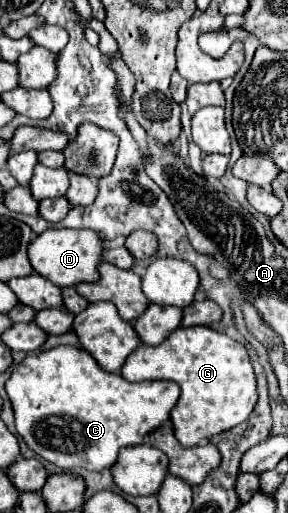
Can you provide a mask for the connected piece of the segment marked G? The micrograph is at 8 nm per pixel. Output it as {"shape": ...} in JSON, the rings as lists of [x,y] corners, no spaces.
{"shape":[[[211,327],[177,329],[159,347],[137,347],[137,351],[127,357],[121,375],[129,381],[171,379],[181,387],[181,397],[171,411],[171,421],[183,447],[201,445],[213,435],[247,421],[257,403],[257,379],[247,349]]]}

